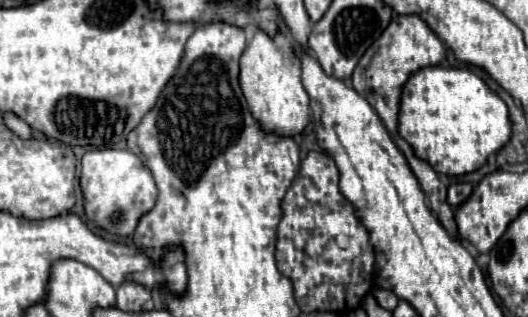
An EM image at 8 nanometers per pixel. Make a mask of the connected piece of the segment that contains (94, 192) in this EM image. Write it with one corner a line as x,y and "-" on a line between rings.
93,148
83,154
79,186
85,200
85,216
105,232
127,238
133,234
139,218
155,206
157,188
151,172
129,150
123,148

